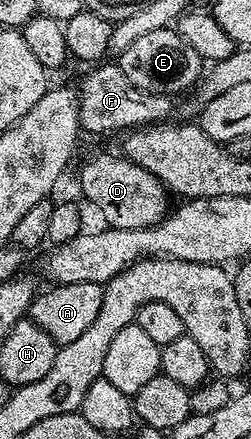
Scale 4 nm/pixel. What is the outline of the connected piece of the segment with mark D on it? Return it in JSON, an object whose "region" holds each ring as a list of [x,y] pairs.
{"region":[[[122,155],[116,157],[95,157],[83,165],[79,173],[79,189],[83,197],[104,217],[106,224],[113,229],[136,229],[153,227],[163,220],[169,212],[168,189],[162,180],[143,167],[137,167]]]}

